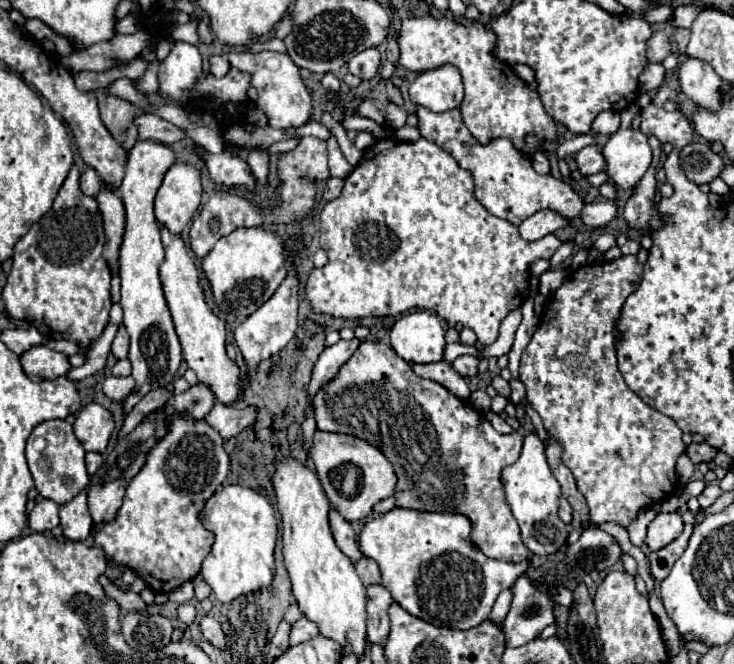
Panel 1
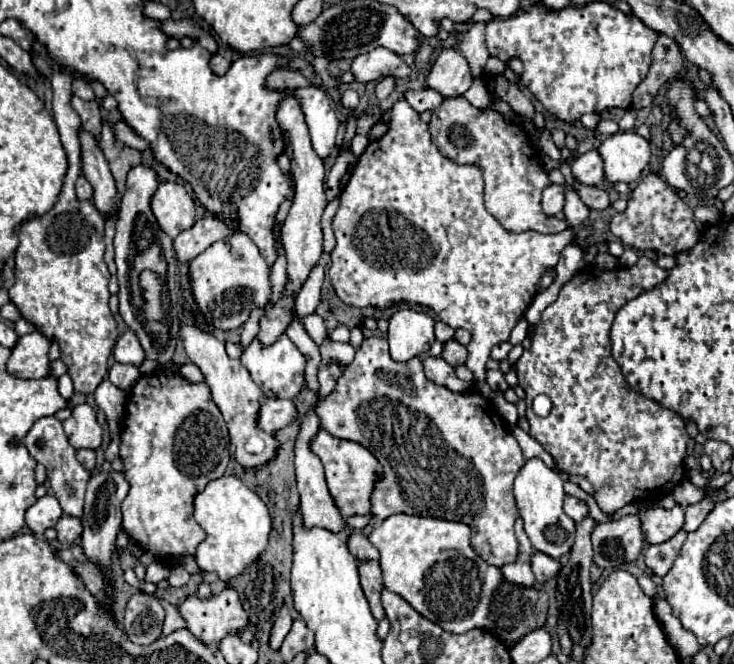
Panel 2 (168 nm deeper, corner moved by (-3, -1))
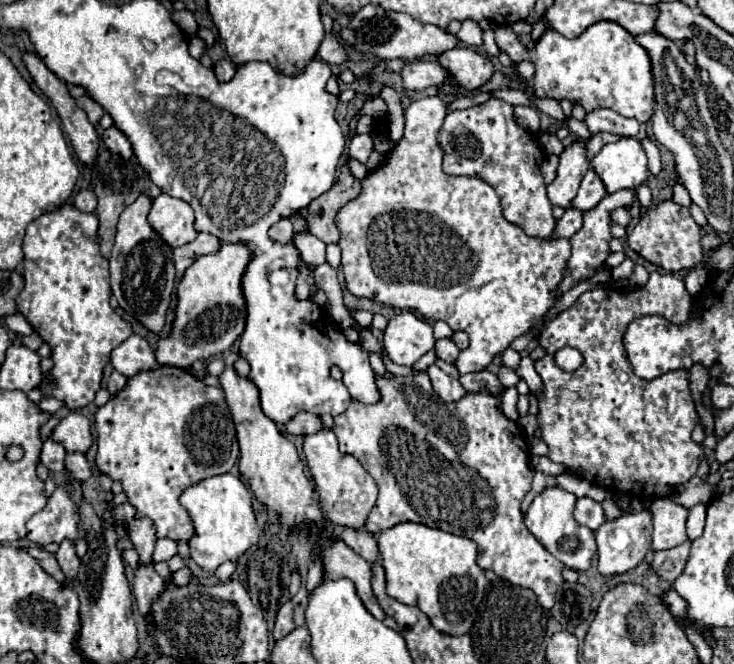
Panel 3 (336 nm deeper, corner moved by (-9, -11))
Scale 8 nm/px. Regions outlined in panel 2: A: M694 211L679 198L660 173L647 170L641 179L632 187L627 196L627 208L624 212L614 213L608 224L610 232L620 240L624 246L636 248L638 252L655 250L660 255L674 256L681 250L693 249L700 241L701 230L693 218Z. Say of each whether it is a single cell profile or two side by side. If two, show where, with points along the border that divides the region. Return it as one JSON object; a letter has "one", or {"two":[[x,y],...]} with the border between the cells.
{"A":"one"}

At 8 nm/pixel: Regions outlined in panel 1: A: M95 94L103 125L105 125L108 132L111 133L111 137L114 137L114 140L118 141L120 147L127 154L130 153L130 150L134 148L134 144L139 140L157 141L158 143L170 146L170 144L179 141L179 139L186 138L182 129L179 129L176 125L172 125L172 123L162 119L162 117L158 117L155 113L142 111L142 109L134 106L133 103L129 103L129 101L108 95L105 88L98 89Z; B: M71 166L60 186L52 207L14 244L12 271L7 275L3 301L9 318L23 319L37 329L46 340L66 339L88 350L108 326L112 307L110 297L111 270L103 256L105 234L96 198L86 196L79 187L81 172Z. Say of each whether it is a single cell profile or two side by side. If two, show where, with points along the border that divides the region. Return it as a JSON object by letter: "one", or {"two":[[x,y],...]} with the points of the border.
{"A":{"two":[[142,112],[132,121],[139,139]]},"B":"one"}

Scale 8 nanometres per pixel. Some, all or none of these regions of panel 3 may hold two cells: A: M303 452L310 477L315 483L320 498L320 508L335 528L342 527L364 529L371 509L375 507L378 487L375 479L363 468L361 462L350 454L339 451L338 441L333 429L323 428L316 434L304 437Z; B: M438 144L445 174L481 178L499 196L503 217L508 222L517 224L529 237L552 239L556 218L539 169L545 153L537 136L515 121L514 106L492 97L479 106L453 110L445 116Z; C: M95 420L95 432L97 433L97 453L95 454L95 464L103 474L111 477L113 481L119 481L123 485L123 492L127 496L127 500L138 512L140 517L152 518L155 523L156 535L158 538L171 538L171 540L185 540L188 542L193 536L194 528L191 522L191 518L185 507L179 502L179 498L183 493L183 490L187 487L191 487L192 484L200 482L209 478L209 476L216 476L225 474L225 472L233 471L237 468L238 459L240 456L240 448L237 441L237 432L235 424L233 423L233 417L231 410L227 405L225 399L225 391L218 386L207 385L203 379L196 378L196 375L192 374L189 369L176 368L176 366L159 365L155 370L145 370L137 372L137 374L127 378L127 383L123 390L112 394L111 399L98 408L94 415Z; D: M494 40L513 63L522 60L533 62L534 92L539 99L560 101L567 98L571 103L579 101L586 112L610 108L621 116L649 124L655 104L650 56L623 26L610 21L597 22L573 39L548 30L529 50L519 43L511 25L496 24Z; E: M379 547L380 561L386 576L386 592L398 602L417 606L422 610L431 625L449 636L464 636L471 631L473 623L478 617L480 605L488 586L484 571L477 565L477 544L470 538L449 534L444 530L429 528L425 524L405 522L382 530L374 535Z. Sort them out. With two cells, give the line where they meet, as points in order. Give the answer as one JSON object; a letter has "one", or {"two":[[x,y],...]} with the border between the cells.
{"A":"one","B":"one","C":"one","D":"one","E":"one"}

